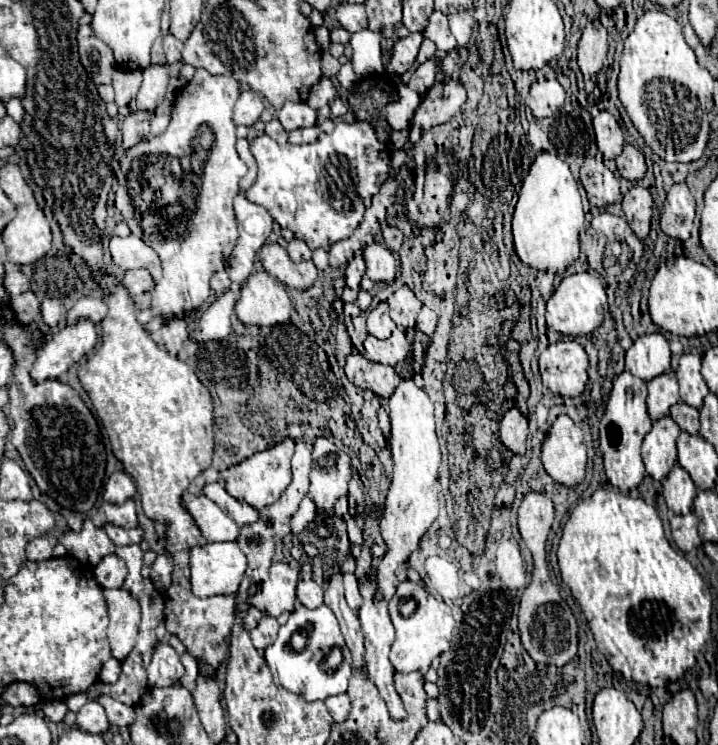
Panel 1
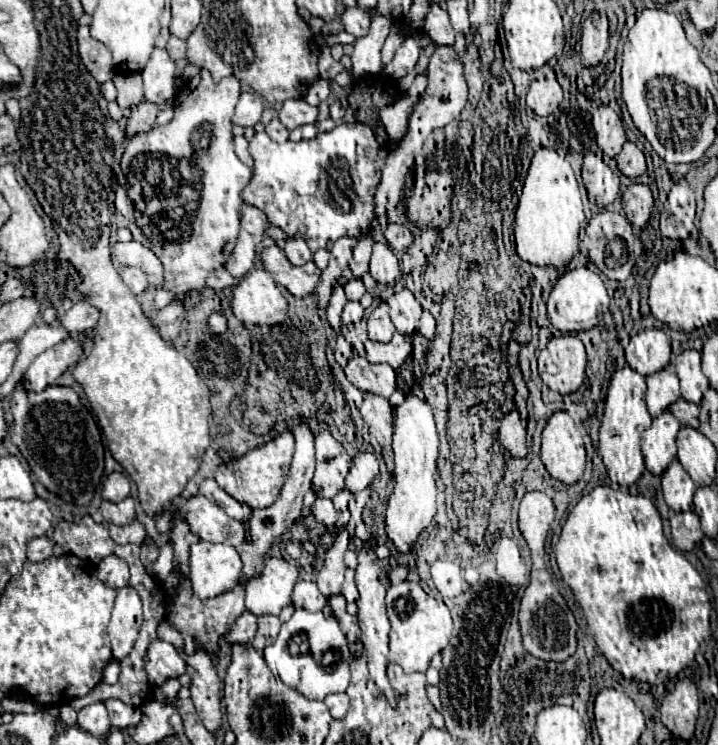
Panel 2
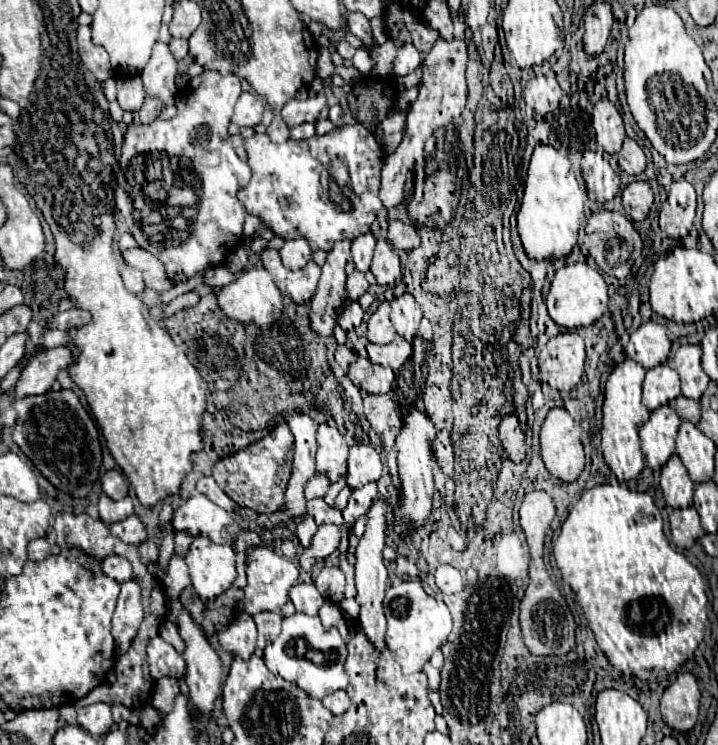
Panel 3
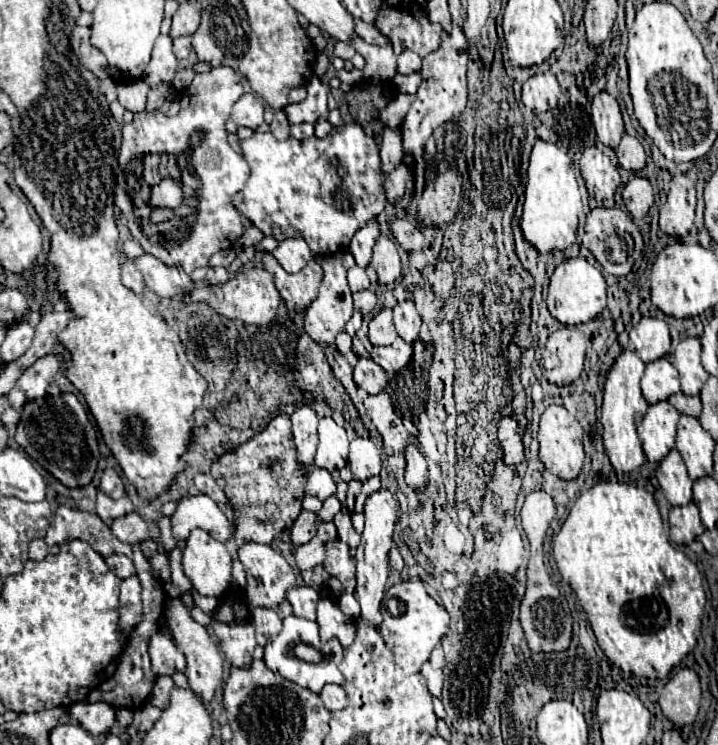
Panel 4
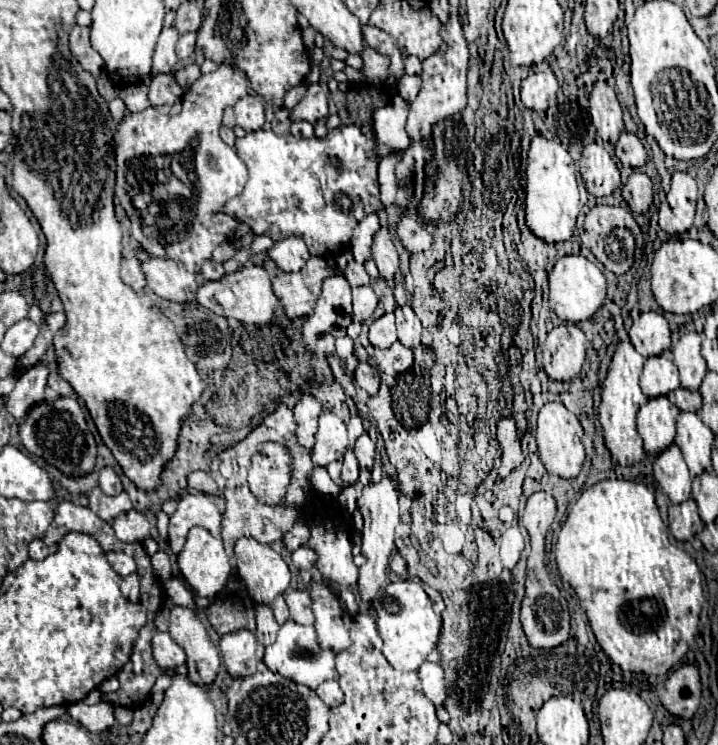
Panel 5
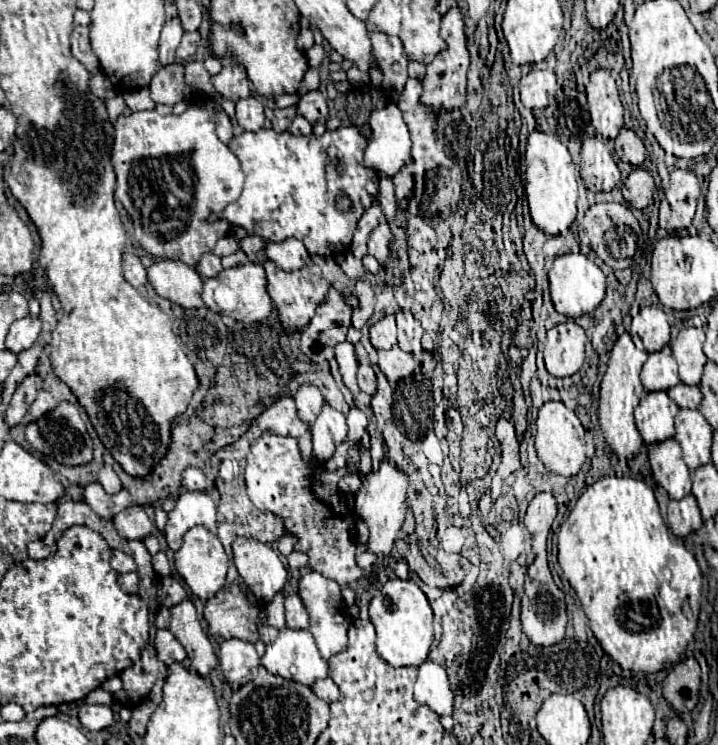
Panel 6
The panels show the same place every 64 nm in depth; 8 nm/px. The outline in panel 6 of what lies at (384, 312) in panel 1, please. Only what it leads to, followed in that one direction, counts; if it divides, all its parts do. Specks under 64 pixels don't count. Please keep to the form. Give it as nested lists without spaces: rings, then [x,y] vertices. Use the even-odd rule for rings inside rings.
[[[384,316],[370,328],[370,342],[376,350],[390,350],[396,344],[394,316]]]

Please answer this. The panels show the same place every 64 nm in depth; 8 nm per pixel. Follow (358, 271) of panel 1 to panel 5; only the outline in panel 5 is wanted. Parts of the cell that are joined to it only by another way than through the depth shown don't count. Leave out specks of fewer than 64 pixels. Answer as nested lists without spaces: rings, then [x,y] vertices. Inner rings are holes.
[[[370,214],[366,216],[358,228],[354,228],[352,234],[352,242],[350,242],[350,250],[354,254],[356,262],[366,262],[370,258],[370,244],[372,244],[372,236],[374,232],[380,228],[378,224],[378,214]]]

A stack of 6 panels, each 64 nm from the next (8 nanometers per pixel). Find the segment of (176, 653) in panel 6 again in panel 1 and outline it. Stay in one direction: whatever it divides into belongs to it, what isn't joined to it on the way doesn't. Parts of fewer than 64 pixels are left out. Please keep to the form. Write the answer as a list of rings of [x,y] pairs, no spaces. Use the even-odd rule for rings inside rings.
[[[156,644],[152,662],[148,664],[148,684],[152,688],[166,688],[180,680],[184,666],[170,644]]]

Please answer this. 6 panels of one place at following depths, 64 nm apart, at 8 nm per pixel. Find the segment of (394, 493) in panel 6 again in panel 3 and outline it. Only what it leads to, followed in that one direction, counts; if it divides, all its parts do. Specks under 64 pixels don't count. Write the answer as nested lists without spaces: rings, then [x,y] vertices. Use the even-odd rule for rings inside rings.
[[[382,498],[374,500],[368,514],[366,514],[366,532],[360,538],[360,544],[356,548],[356,602],[360,604],[360,628],[368,634],[370,642],[374,644],[384,644],[384,632],[386,632],[386,618],[382,612],[382,600],[386,592],[386,582],[388,582],[388,570],[382,558],[382,550],[386,548],[386,530],[390,528],[390,504]]]

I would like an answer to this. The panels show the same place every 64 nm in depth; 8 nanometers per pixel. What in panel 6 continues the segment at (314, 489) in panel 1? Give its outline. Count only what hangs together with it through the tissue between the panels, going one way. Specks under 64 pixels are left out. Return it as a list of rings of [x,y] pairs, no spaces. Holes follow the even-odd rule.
[[[324,404],[314,426],[312,426],[312,438],[314,438],[314,456],[322,462],[326,462],[336,446],[346,440],[348,426],[346,416],[332,408],[330,404]]]

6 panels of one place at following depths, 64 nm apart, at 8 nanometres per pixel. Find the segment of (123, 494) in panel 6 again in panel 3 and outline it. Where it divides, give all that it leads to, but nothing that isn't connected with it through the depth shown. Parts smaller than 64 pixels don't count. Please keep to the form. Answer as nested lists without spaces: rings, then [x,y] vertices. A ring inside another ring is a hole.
[[[102,494],[100,502],[98,502],[98,512],[100,512],[102,522],[106,522],[106,524],[124,520],[126,516],[132,514],[132,500],[130,500],[130,496],[122,498],[122,500],[110,500],[106,494]]]

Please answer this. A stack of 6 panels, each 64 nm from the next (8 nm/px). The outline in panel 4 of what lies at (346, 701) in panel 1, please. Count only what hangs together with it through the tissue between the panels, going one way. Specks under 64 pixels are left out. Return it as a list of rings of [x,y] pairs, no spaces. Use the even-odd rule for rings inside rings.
[[[326,684],[320,692],[320,698],[328,710],[342,710],[348,704],[346,692],[338,684]]]

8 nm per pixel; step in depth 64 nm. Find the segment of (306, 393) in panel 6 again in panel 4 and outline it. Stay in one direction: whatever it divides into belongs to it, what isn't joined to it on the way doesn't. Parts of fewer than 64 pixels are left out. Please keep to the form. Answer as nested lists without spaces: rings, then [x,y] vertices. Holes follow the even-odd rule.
[[[302,404],[294,410],[292,414],[292,434],[294,434],[294,442],[296,442],[296,450],[298,450],[298,462],[306,466],[308,472],[312,472],[314,468],[314,452],[316,452],[316,444],[318,444],[318,414],[312,406]]]

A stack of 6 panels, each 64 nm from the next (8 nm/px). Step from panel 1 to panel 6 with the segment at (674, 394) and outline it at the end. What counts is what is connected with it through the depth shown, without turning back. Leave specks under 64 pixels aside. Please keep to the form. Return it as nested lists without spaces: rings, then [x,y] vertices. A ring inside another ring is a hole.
[[[668,350],[650,352],[648,360],[642,368],[640,380],[648,392],[668,390],[668,388],[676,386],[680,382],[680,378],[678,378],[678,366],[676,366],[674,356]]]

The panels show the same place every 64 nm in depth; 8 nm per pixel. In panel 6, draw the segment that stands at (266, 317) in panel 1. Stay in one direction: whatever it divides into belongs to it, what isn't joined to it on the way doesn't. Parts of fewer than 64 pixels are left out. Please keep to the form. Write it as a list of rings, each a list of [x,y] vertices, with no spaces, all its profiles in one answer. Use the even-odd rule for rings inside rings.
[[[238,264],[234,268],[224,268],[218,276],[204,280],[204,292],[202,292],[204,304],[214,310],[228,314],[230,318],[238,322],[260,322],[264,320],[272,310],[272,300],[266,292],[266,274],[262,264]]]

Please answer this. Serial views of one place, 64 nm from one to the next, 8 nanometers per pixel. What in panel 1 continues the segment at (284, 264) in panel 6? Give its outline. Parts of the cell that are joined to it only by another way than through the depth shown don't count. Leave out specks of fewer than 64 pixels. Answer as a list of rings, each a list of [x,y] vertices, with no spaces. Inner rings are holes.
[[[292,240],[288,242],[288,256],[292,258],[292,262],[302,262],[302,260],[310,260],[312,258],[312,250],[306,246],[304,240]]]

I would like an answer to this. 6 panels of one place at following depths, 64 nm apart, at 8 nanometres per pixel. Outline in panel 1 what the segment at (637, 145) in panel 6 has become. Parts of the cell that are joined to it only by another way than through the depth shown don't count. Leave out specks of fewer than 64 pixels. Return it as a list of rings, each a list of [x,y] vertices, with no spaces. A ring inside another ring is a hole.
[[[624,144],[624,150],[622,154],[616,158],[616,164],[618,164],[618,172],[622,178],[626,180],[640,180],[644,174],[646,174],[646,162],[644,162],[644,154],[634,148],[632,144]]]

